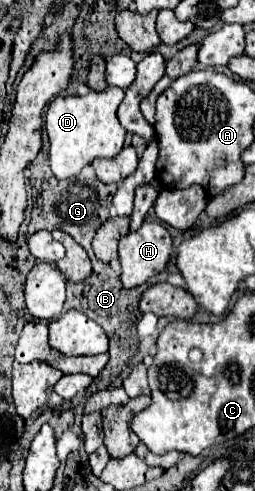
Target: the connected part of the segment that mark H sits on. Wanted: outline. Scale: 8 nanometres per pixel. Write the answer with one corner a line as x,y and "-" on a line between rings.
144,222
138,232
130,232
120,242
124,288
142,286
148,278
166,270
172,256
172,236
156,222

